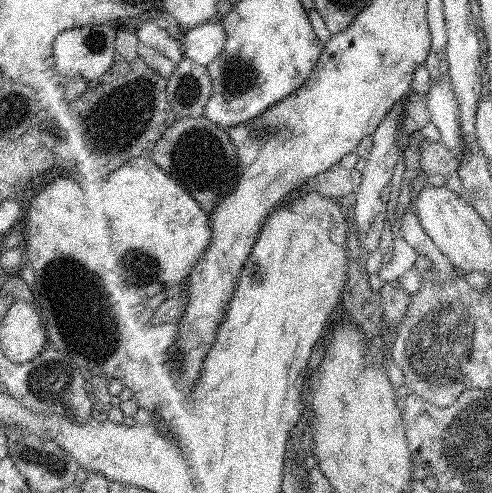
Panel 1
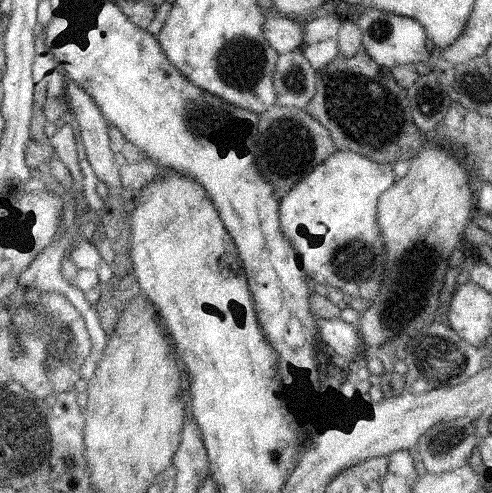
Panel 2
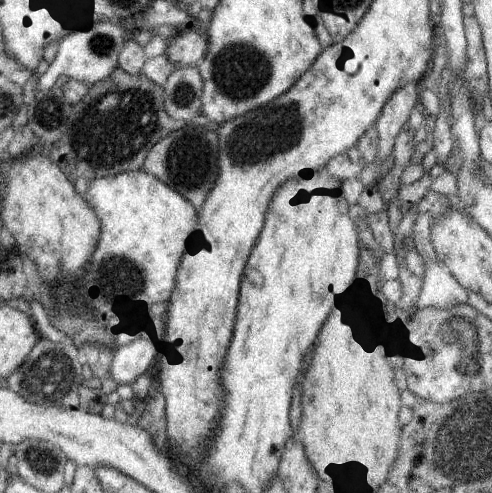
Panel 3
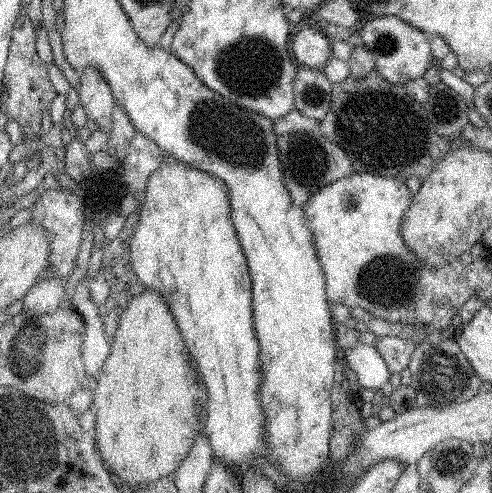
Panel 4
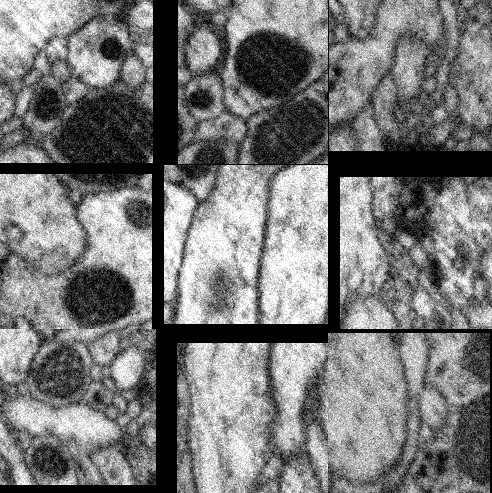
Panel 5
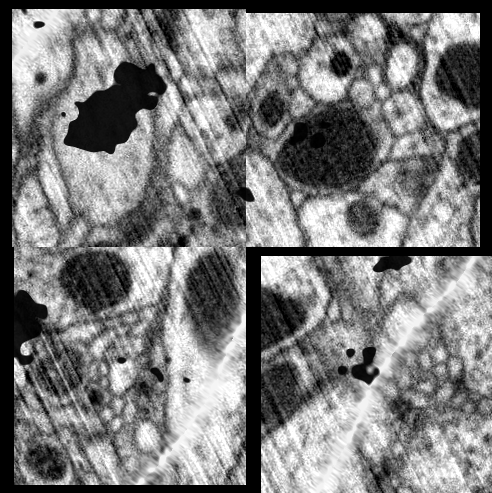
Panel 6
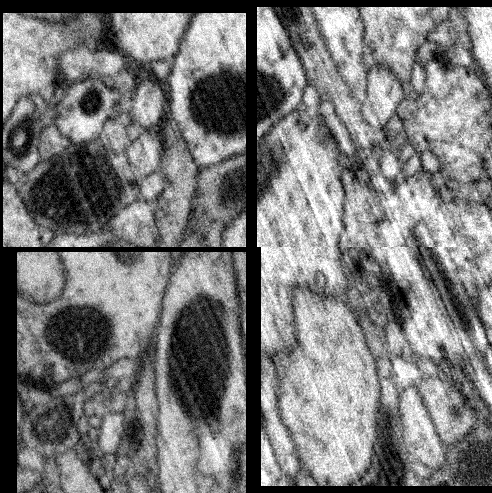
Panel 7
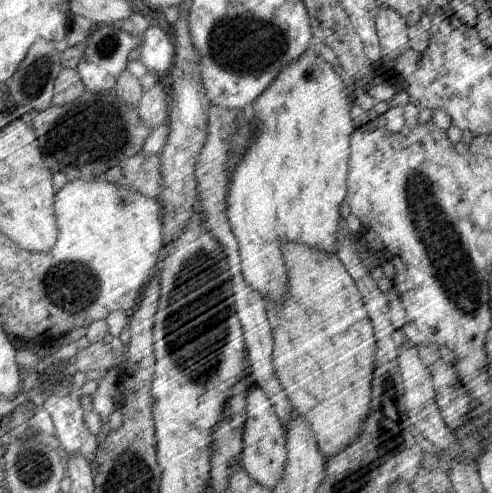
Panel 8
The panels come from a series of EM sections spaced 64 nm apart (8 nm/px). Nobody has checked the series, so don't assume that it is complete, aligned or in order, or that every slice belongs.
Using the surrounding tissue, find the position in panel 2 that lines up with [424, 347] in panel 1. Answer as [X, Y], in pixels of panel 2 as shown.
[59, 342]

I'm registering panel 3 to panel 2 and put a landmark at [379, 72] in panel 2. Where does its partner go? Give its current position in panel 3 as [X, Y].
[102, 88]

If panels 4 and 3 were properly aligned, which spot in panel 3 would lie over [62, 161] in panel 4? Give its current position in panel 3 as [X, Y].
[429, 161]

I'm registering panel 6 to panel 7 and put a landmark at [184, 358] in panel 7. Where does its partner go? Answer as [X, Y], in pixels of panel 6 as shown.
[194, 308]

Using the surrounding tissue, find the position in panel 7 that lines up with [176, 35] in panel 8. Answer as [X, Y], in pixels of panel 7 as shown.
[158, 89]

